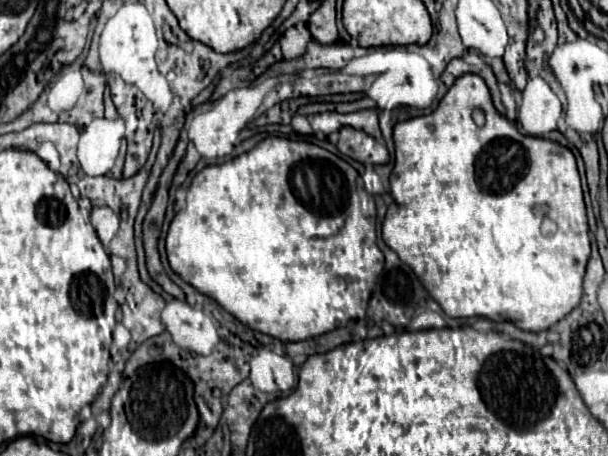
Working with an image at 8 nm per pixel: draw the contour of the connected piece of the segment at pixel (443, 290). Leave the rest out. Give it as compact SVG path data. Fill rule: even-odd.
M461 75L453 87L447 91L447 95L441 99L439 107L431 115L407 119L403 123L397 123L393 127L393 141L395 141L395 167L391 171L391 197L393 203L387 209L381 233L387 247L391 247L399 259L413 269L413 273L419 277L423 287L429 291L429 295L441 305L441 309L449 317L487 317L491 321L511 321L523 331L545 331L557 321L561 321L565 315L569 315L581 301L583 295L583 277L587 269L587 261L591 255L591 241L589 241L589 225L585 215L585 203L583 203L583 191L581 191L581 179L575 163L575 155L571 149L549 141L541 137L523 135L517 131L515 123L507 121L503 115L497 113L489 87L483 83L479 75ZM479 109L485 115L485 125L477 125L473 121L473 111ZM549 219L555 223L555 231L547 233L543 231L543 221Z

